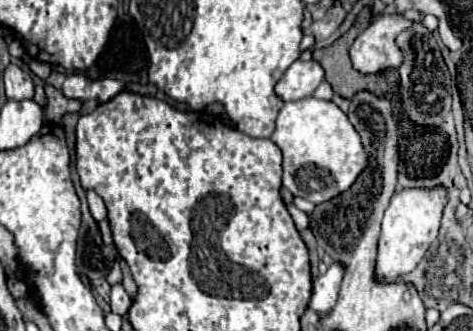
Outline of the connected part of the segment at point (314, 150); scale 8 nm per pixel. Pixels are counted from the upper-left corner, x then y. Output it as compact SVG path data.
M304 97L284 103L278 113L276 129L270 137L282 149L282 185L296 197L324 203L352 187L368 165L368 153L348 115L332 101Z

